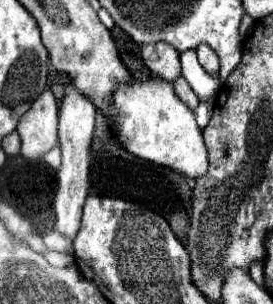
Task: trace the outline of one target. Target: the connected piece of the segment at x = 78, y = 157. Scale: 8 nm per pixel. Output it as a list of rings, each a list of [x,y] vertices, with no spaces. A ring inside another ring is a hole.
[[[73,84],[65,88],[65,96],[59,106],[59,144],[63,150],[63,164],[57,172],[59,188],[53,200],[55,208],[55,230],[69,240],[77,236],[77,228],[81,224],[81,212],[85,198],[89,194],[89,146],[93,138],[93,122],[95,122],[95,106],[89,102],[87,96],[83,96]]]

